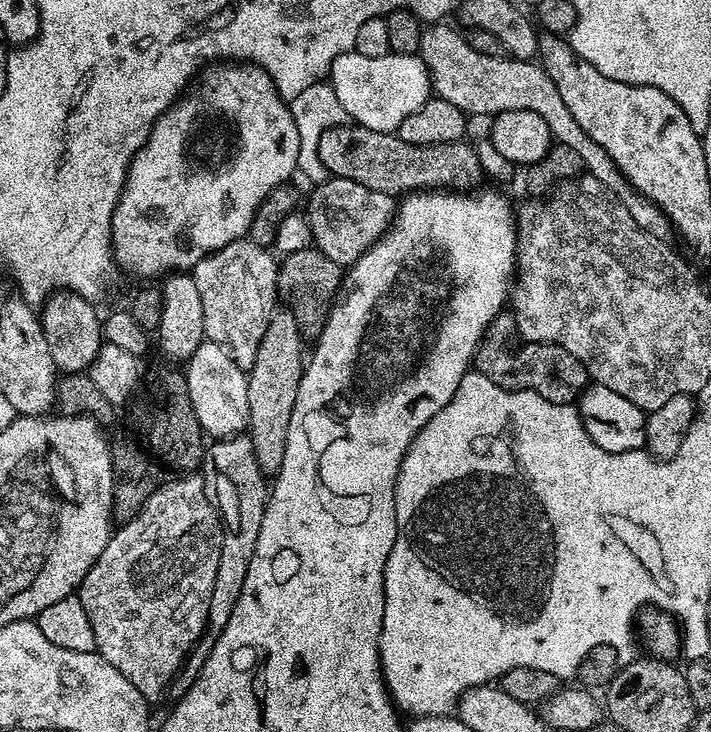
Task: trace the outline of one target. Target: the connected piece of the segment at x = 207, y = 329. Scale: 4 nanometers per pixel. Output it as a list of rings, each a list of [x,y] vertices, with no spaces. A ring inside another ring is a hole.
[[[250,239],[235,240],[222,246],[216,252],[203,256],[190,269],[190,275],[198,286],[198,294],[202,298],[202,322],[205,337],[211,343],[222,346],[230,354],[236,365],[245,370],[254,366],[258,346],[262,342],[262,334],[266,334],[268,319],[272,316],[276,300],[276,260],[268,248],[263,248]]]

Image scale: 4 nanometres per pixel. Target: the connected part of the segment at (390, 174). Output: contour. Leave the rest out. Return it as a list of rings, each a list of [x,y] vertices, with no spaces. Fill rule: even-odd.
[[[341,122],[321,134],[316,152],[324,164],[325,173],[350,178],[354,182],[358,182],[358,186],[366,186],[370,190],[384,192],[393,198],[425,190],[472,190],[479,185],[476,183],[480,178],[482,179],[478,154],[472,144],[464,140],[455,140],[449,144],[411,144],[402,142],[402,138],[396,132],[379,132]]]

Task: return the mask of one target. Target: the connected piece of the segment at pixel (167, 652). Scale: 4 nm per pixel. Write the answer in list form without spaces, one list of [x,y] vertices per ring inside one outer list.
[[[184,474],[179,478],[172,479],[176,480],[170,481],[169,484],[168,481],[161,483],[156,493],[146,501],[144,507],[141,508],[134,519],[121,523],[113,531],[112,536],[108,539],[106,550],[102,550],[98,562],[94,562],[94,566],[88,571],[86,578],[78,589],[78,595],[86,612],[86,618],[90,620],[90,626],[94,630],[96,652],[103,660],[110,662],[110,666],[114,666],[114,670],[121,672],[143,694],[144,699],[149,702],[155,701],[155,696],[165,695],[173,676],[180,671],[184,660],[188,657],[188,653],[192,651],[197,640],[206,632],[210,600],[214,591],[214,578],[218,569],[218,554],[222,550],[222,538],[224,537],[224,529],[220,527],[220,515],[216,513],[216,507],[210,502],[210,498],[206,498],[203,475]]]

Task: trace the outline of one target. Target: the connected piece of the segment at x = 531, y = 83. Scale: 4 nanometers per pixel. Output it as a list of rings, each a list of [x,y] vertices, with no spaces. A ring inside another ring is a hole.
[[[432,22],[420,33],[419,57],[428,68],[428,77],[432,80],[432,91],[437,97],[458,106],[469,117],[486,115],[493,117],[506,110],[534,110],[550,126],[552,139],[556,144],[565,144],[578,154],[581,165],[587,175],[596,181],[601,189],[607,190],[624,209],[634,218],[636,225],[644,232],[658,237],[669,231],[670,225],[667,216],[654,207],[649,200],[645,200],[635,191],[624,175],[616,168],[616,163],[574,122],[574,114],[562,102],[562,94],[558,94],[558,86],[550,78],[550,74],[539,63],[532,60],[518,60],[507,55],[491,56],[478,54],[474,46],[468,44],[463,35],[459,36],[448,22]]]

